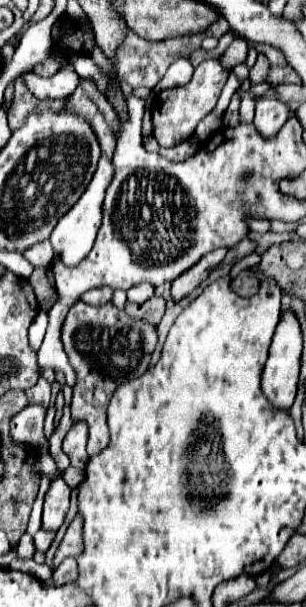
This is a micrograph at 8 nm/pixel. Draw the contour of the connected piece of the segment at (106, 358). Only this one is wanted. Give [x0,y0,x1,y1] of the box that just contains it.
[61,302,157,454]

